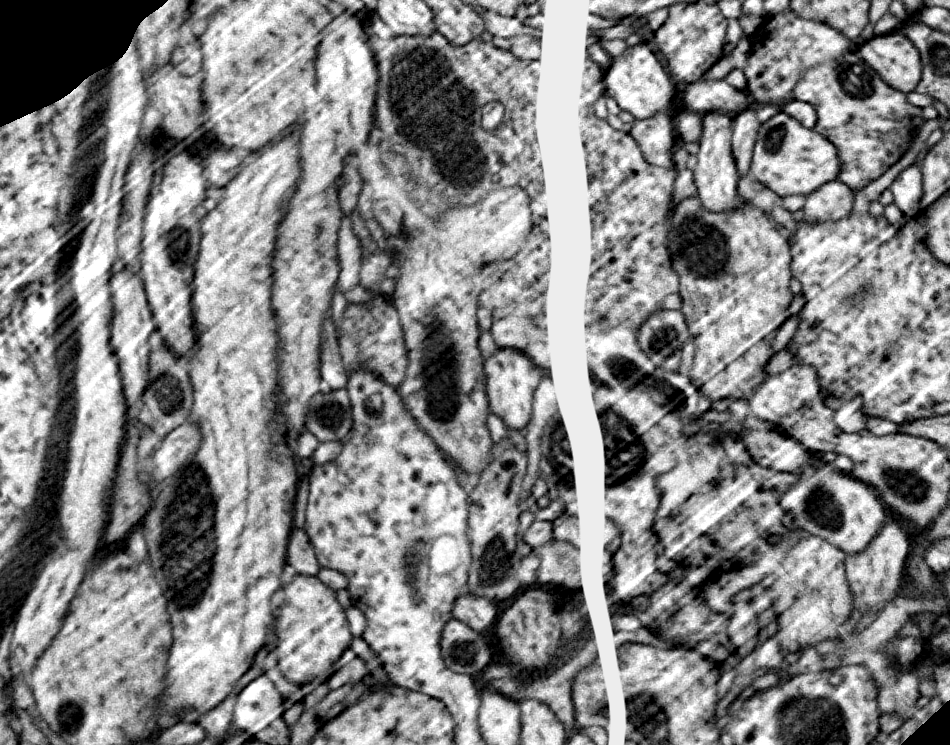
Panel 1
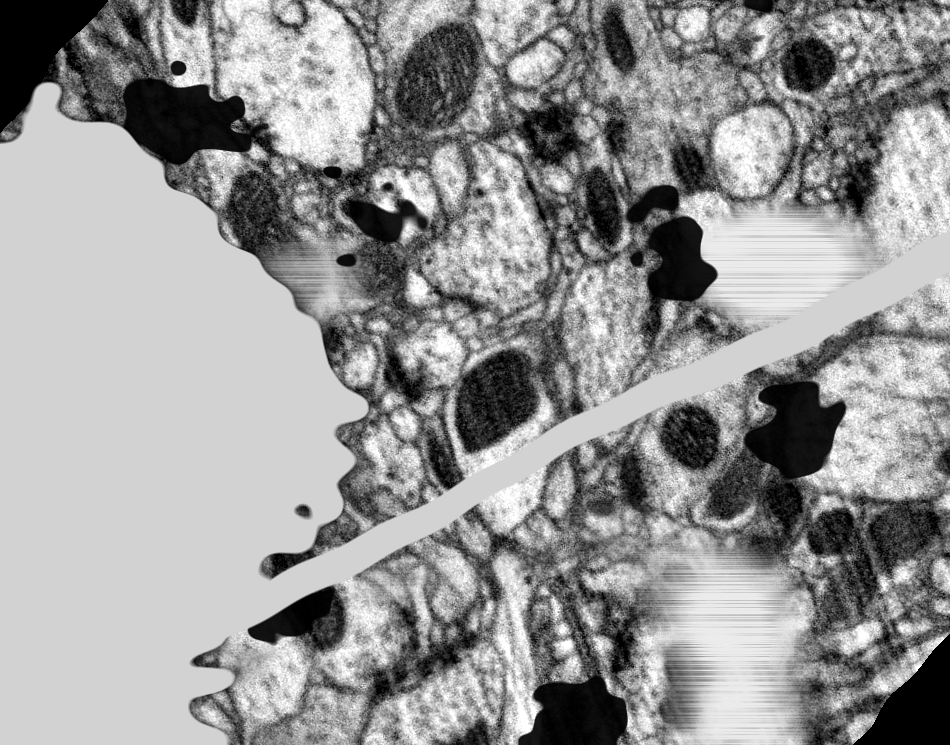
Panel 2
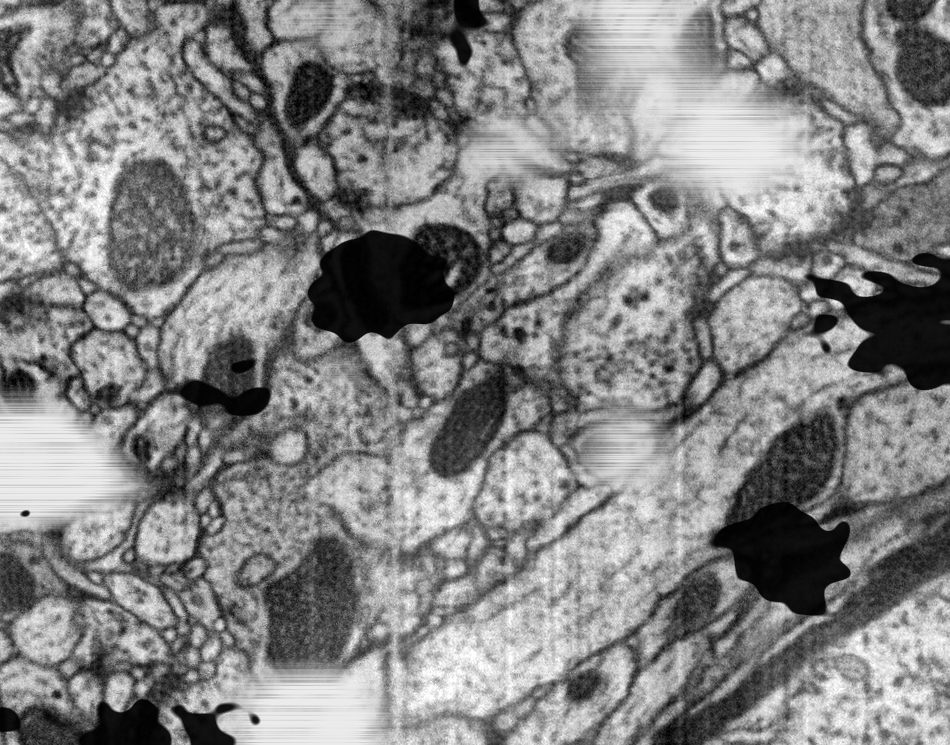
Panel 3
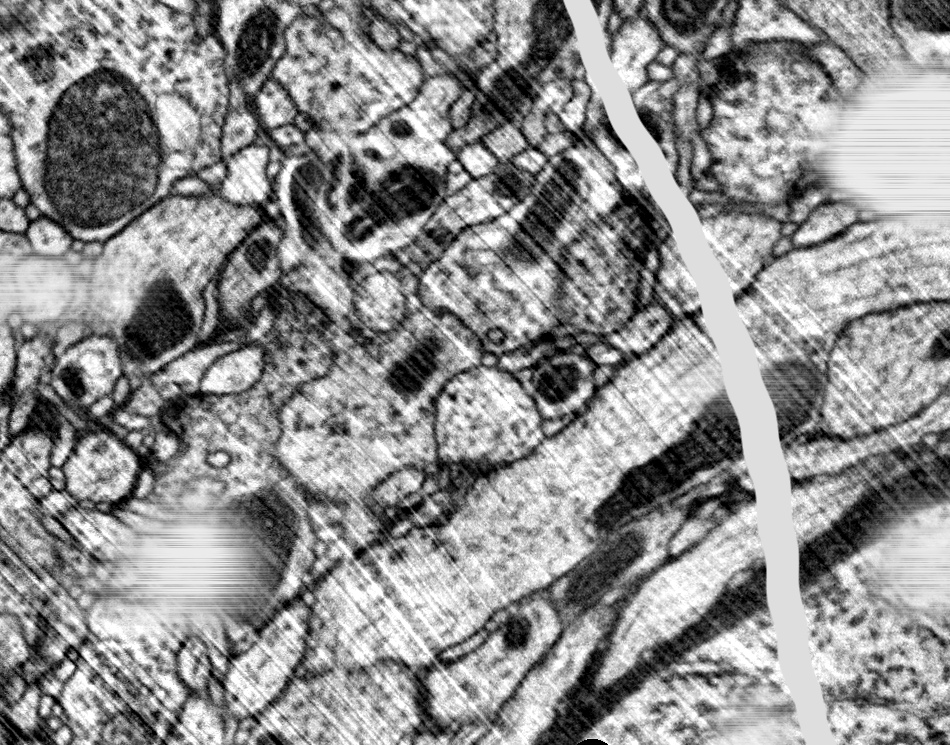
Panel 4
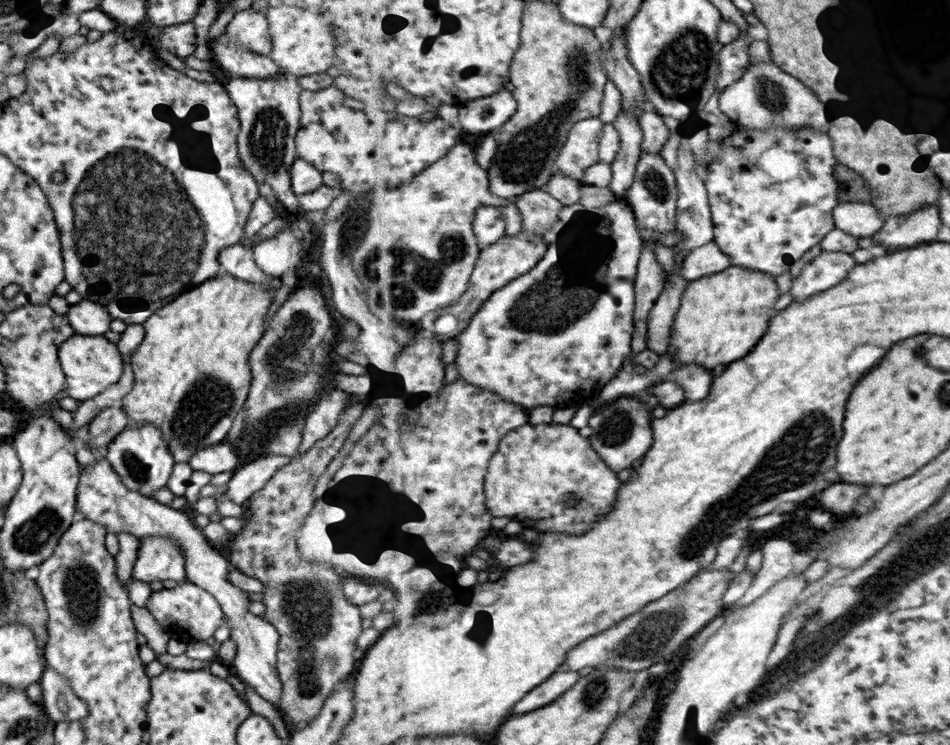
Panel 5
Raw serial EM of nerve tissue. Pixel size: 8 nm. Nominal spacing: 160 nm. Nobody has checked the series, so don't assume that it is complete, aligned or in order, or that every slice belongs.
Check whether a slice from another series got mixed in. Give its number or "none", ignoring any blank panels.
2

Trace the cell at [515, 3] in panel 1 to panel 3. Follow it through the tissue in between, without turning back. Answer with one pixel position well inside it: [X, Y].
[110, 635]

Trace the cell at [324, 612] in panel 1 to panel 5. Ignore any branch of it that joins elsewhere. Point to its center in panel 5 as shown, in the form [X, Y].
[724, 315]

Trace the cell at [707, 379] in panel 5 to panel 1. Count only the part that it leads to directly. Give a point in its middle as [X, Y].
[300, 559]

